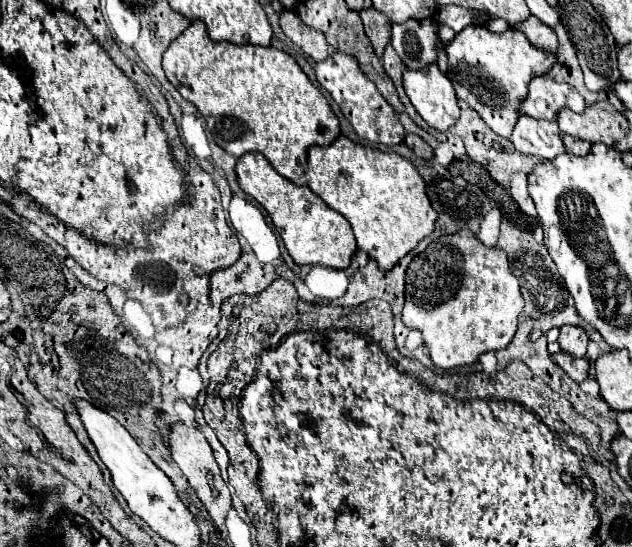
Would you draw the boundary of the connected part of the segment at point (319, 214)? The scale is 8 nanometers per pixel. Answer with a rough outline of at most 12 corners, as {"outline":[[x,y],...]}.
{"outline":[[261,152],[237,160],[241,188],[271,216],[297,264],[345,270],[351,224]]}

